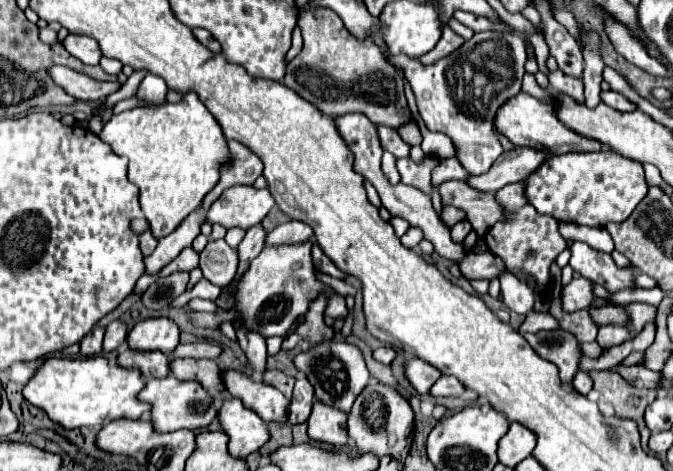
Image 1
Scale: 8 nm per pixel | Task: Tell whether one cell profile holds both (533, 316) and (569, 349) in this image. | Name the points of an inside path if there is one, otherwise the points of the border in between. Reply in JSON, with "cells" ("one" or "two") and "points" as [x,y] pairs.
{"cells":"two","points":[[524,335],[528,333],[538,334],[542,333],[542,331],[553,331],[558,329],[558,327]]}

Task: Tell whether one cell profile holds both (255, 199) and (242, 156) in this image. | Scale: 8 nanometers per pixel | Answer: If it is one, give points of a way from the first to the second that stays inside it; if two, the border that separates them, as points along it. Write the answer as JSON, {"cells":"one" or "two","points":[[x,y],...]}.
{"cells":"two","points":[[206,211],[209,211],[209,208],[221,197],[221,194],[227,188],[238,185],[253,185]]}

